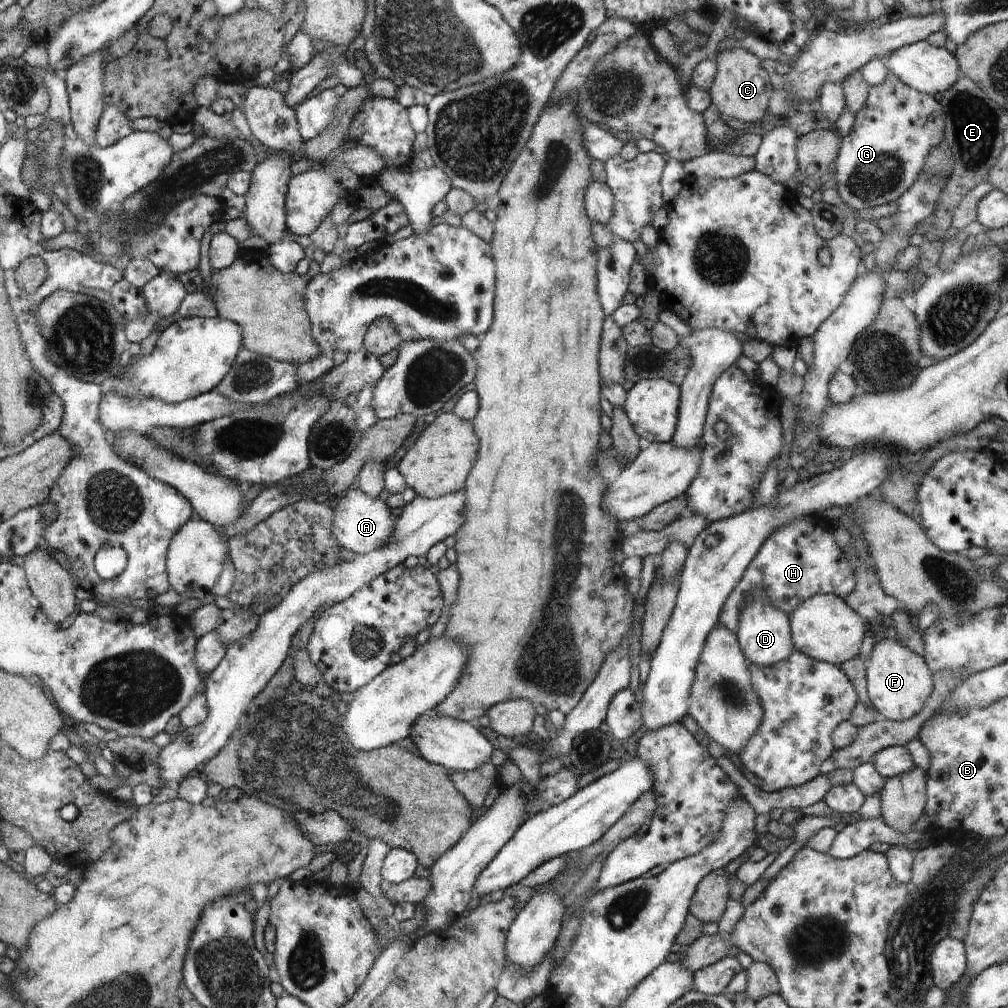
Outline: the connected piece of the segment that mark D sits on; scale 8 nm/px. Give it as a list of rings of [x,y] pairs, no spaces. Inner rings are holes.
[[[758,594],[754,600],[748,600],[748,604],[742,608],[736,638],[747,662],[758,668],[780,664],[780,662],[788,660],[788,656],[794,650],[789,616],[782,610],[774,608],[772,604],[768,604],[766,596],[762,596],[762,594]]]

